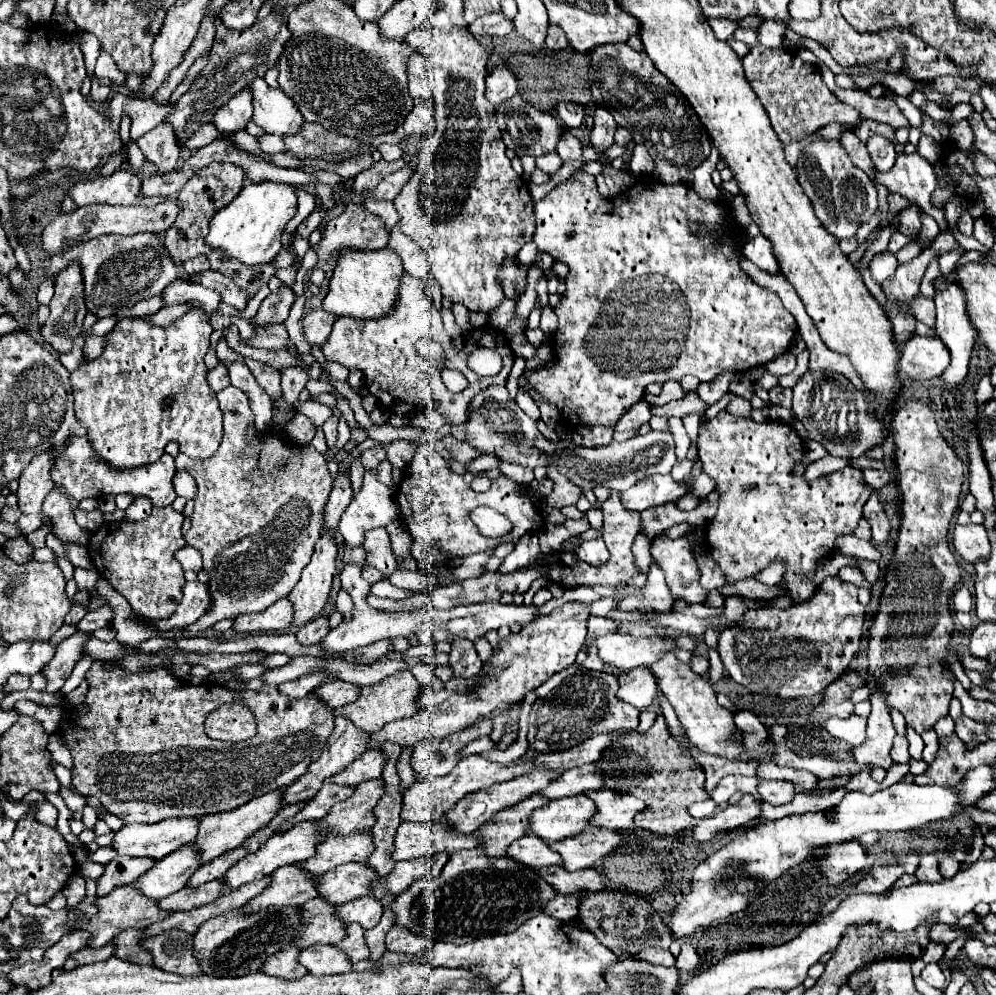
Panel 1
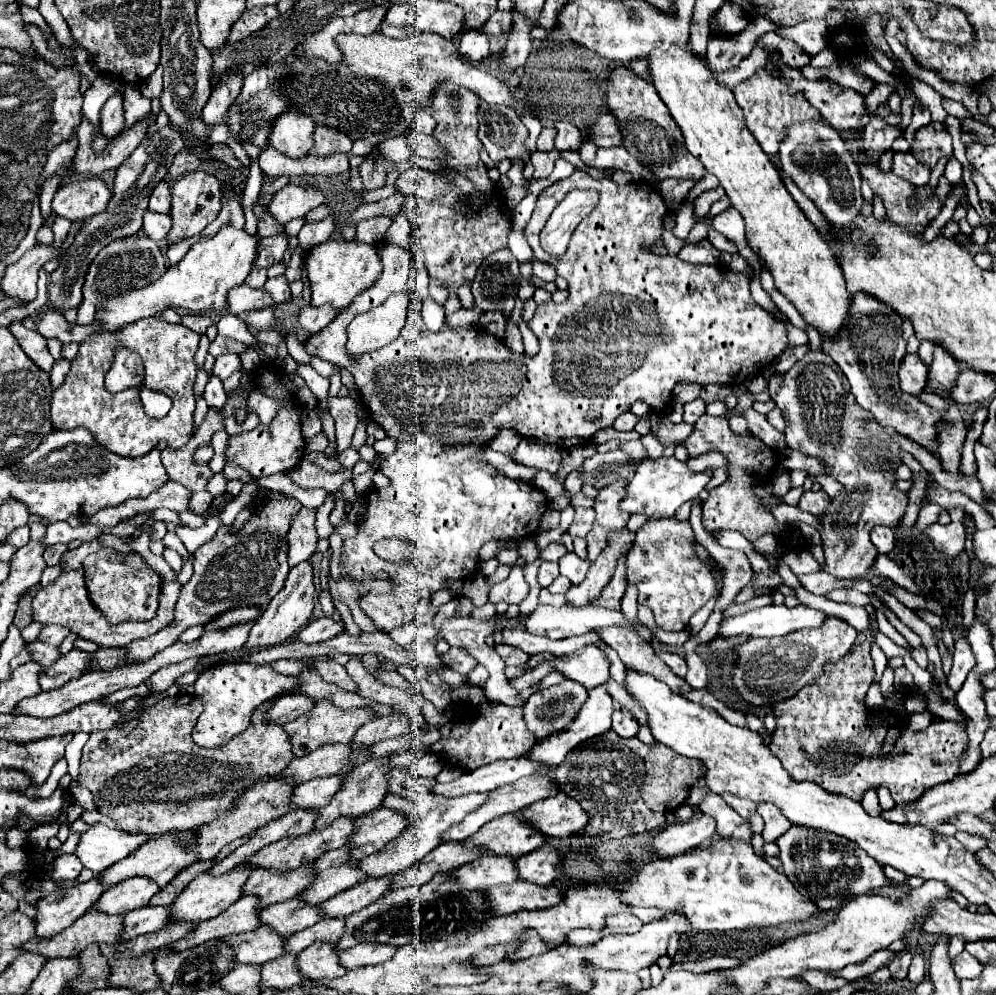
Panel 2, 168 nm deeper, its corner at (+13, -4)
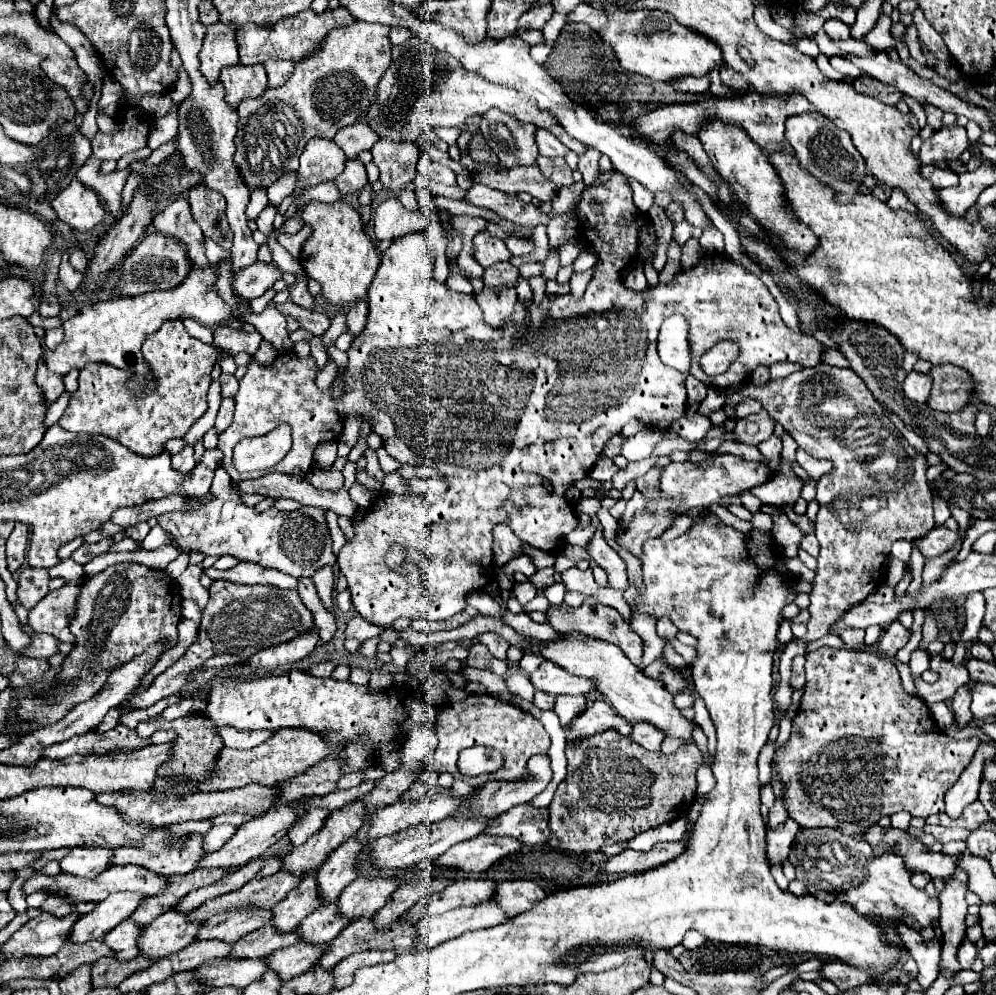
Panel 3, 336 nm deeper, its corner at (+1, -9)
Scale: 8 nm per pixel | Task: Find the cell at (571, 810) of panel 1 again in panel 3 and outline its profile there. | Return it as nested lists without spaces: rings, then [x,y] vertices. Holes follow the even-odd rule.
[[[481,834],[473,840],[465,840],[461,844],[455,844],[439,856],[437,860],[425,860],[419,864],[423,870],[435,870],[435,868],[461,868],[467,872],[483,872],[491,868],[495,862],[509,858],[517,854],[523,848],[523,844],[511,836],[491,836]]]

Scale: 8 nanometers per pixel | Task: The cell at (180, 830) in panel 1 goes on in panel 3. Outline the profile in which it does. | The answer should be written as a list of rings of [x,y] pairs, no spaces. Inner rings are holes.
[[[73,848],[61,860],[61,872],[71,876],[93,878],[111,868],[111,860],[115,856],[115,848]]]

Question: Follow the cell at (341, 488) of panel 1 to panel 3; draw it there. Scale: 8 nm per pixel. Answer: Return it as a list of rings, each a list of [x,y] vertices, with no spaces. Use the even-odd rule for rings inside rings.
[[[223,468],[215,470],[211,494],[215,496],[215,500],[205,506],[195,506],[191,514],[169,512],[157,516],[159,526],[163,526],[163,530],[175,538],[179,550],[199,550],[211,556],[231,554],[243,562],[277,568],[295,578],[313,576],[321,566],[335,564],[331,534],[325,524],[319,524],[313,518],[299,514],[299,510],[279,512],[271,508],[265,512],[257,512],[255,508],[245,506],[241,496],[231,488],[231,478]]]

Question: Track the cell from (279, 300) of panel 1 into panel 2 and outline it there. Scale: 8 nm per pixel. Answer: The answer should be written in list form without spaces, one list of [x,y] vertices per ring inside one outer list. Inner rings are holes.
[[[285,275],[268,279],[264,285],[264,290],[269,291],[275,301],[289,301],[291,299],[291,291]]]

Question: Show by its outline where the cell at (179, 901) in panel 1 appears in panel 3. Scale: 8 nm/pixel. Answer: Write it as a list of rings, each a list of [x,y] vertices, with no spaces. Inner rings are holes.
[[[129,918],[125,920],[125,924],[119,924],[117,928],[113,928],[113,932],[109,932],[103,940],[115,950],[117,960],[133,960],[135,956],[141,954],[141,948],[137,944],[141,930],[143,926],[139,926]]]

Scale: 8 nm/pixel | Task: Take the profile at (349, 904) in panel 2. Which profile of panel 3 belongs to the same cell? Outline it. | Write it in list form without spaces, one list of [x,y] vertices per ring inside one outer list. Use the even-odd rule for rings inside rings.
[[[325,904],[317,908],[313,914],[309,914],[301,924],[299,924],[299,934],[307,942],[331,942],[351,920],[347,916],[339,916],[335,904]]]

